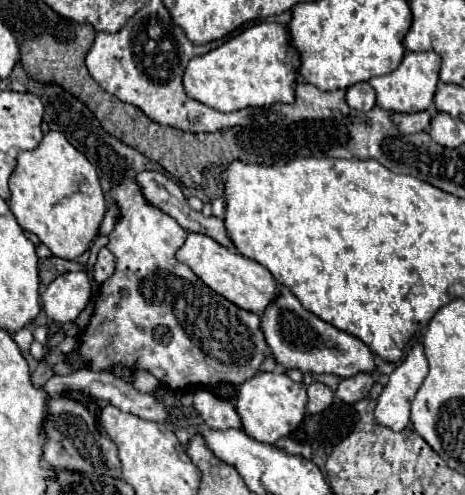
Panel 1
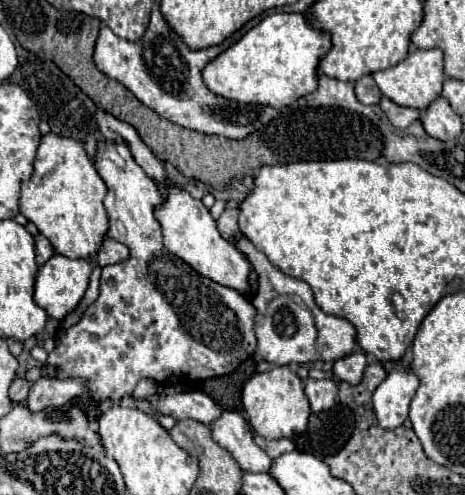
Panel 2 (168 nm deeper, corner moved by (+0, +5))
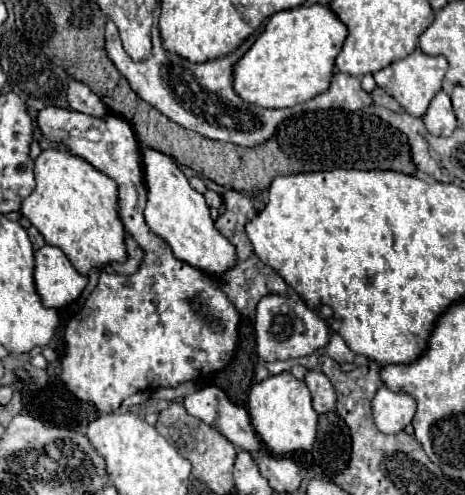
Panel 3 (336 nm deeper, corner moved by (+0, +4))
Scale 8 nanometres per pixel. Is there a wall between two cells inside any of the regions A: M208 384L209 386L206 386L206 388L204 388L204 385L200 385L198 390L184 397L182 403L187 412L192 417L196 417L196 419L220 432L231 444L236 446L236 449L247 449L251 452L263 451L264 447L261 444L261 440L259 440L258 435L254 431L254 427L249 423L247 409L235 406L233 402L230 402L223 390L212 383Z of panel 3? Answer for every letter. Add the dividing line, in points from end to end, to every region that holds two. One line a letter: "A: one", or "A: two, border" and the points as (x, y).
A: one

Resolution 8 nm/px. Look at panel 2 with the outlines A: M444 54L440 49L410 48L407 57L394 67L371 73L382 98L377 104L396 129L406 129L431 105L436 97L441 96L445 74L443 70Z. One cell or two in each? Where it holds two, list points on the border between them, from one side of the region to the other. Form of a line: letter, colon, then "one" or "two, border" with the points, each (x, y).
A: two, border (383, 97), (385, 96), (402, 106), (416, 108), (421, 113)

